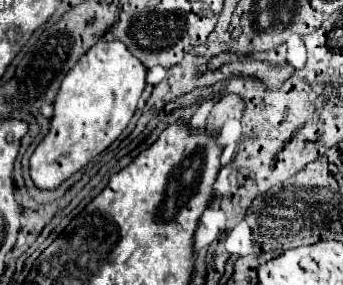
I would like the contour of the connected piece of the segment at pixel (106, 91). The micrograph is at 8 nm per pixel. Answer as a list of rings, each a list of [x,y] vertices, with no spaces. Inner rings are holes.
[[[97,42],[81,60],[69,70],[69,74],[63,78],[59,94],[53,102],[55,114],[51,118],[51,130],[43,138],[43,142],[37,146],[37,150],[31,156],[31,178],[39,188],[57,188],[63,180],[67,180],[71,174],[81,170],[91,158],[101,154],[111,142],[117,140],[117,136],[127,128],[129,120],[135,114],[137,100],[141,92],[145,90],[145,78],[147,78],[147,68],[137,60],[125,44],[117,42]]]

